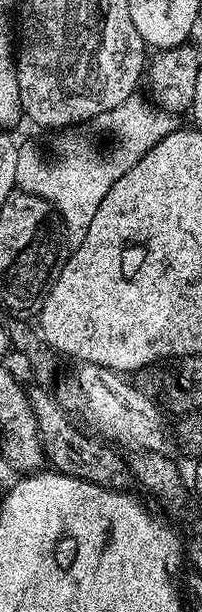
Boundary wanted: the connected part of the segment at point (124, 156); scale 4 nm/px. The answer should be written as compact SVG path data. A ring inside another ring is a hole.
M131 97L124 105L116 105L101 120L102 127L110 131L110 139L114 144L107 155L93 151L82 139L62 139L54 156L47 163L42 163L42 155L34 147L19 146L16 161L16 184L30 196L46 199L58 212L71 248L84 241L84 233L88 233L88 225L92 225L92 217L96 217L96 209L100 209L100 201L108 197L108 189L148 153L168 133L176 130L175 116L169 111L159 109L153 102L145 98Z

